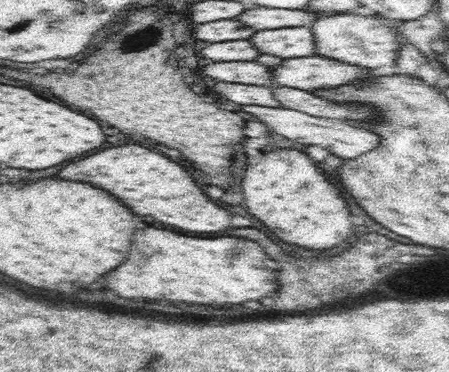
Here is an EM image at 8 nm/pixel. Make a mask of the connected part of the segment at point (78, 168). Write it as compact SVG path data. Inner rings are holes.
M138 144L108 148L92 158L72 162L66 168L62 168L56 174L56 178L78 180L102 188L112 196L116 196L122 204L132 208L134 214L152 216L156 222L178 228L182 232L204 234L204 232L218 232L230 226L232 216L224 208L216 206L206 194L202 194L202 190L196 186L196 182L188 176L188 172L180 164ZM88 180L104 180L104 182L88 182Z

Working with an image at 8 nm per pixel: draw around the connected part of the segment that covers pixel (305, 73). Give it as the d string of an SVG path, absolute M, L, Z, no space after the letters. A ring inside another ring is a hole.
M301 56L283 60L271 67L276 86L286 86L304 91L329 89L344 83L372 77L369 68L350 66L325 56Z

